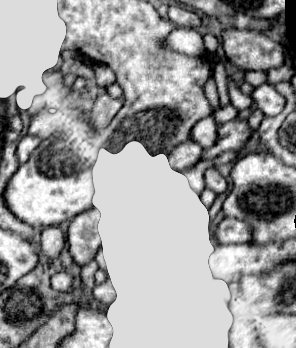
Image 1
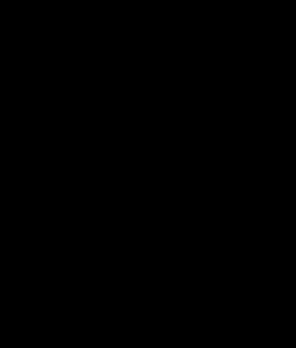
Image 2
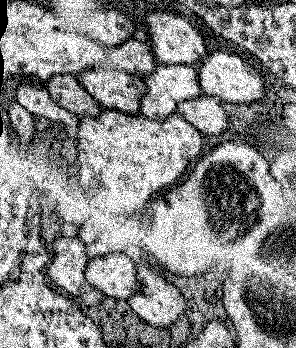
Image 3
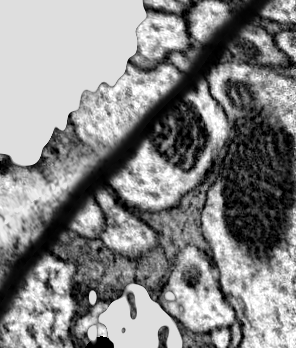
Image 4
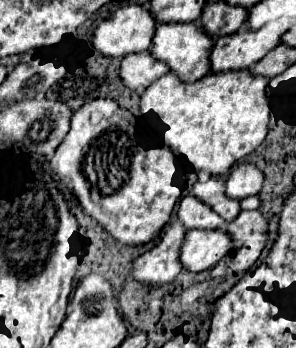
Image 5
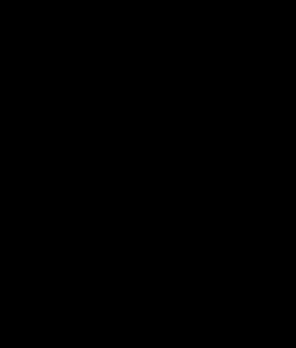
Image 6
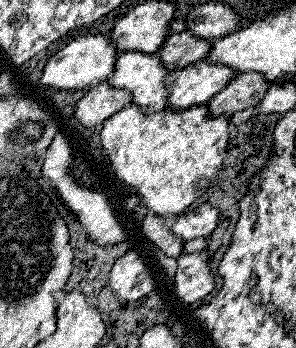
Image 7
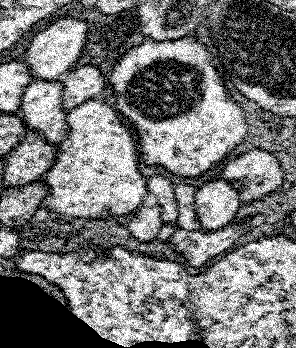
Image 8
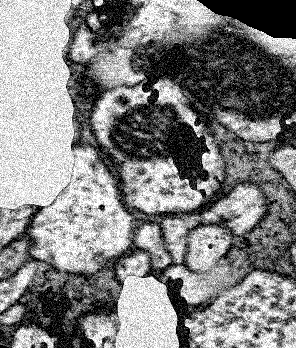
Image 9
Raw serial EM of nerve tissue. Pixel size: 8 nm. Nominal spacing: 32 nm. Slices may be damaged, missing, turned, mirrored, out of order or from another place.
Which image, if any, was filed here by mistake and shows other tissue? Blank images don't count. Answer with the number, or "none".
1

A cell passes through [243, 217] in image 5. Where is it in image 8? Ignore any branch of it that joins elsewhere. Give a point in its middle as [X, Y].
[198, 248]

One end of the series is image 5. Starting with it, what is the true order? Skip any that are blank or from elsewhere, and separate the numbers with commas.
5, 4, 9, 3, 7, 8

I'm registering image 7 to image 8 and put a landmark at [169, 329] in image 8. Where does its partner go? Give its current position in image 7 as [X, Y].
[284, 285]

